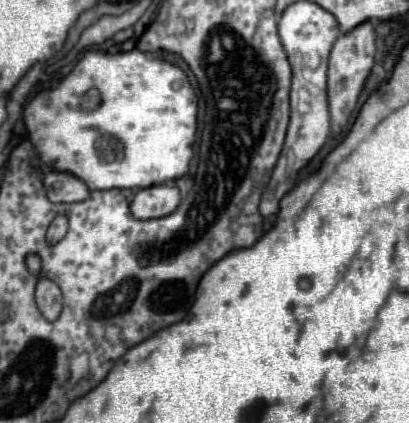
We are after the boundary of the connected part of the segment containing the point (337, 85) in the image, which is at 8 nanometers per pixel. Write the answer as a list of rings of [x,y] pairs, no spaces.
[[[370,22],[360,24],[352,32],[344,34],[332,46],[330,62],[328,62],[328,110],[330,110],[330,122],[332,122],[332,138],[338,138],[344,132],[344,128],[348,126],[348,118],[356,110],[364,84],[376,64],[374,54],[376,54],[374,30],[372,30]]]

